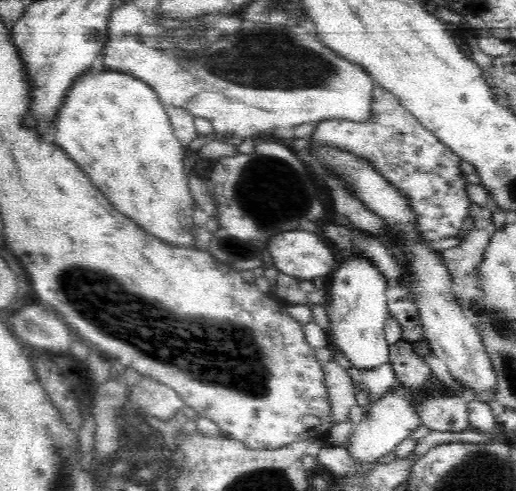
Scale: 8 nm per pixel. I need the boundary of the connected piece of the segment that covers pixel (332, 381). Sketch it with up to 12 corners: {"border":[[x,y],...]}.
{"border":[[330,360],[322,365],[333,424],[349,420],[357,405],[347,370]]}

